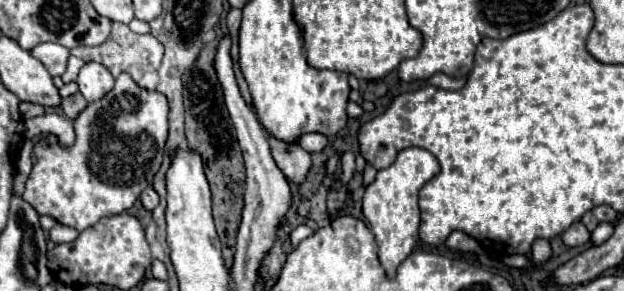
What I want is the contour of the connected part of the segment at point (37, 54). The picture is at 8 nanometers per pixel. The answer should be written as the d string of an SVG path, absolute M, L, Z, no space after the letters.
M39 43L37 47L31 49L31 55L35 59L39 59L53 77L65 73L67 57L69 57L69 49L67 47L63 47L59 43Z

